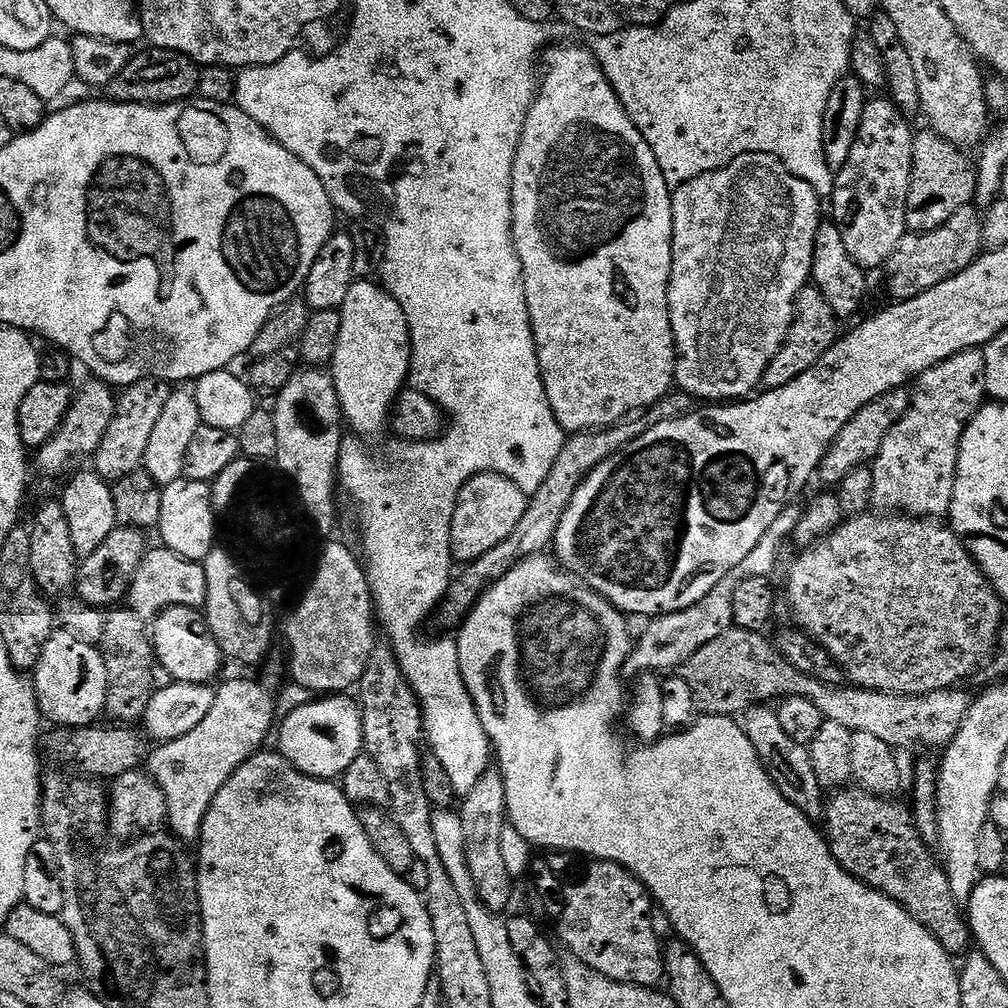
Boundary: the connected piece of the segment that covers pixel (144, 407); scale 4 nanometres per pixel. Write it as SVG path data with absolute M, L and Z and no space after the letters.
M151 376L127 385L119 393L114 418L108 423L102 442L94 453L94 470L103 480L115 482L126 478L126 474L141 471L146 446L150 443L150 434L158 423L158 418L162 418L162 410L166 402L170 402L173 390L173 385L169 381Z

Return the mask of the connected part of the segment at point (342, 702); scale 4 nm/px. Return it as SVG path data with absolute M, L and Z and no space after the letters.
M328 694L323 698L312 698L309 704L298 705L285 720L283 717L279 721L280 755L315 780L330 782L335 776L336 779L343 777L350 762L362 755L363 718L357 701L346 697L344 694Z

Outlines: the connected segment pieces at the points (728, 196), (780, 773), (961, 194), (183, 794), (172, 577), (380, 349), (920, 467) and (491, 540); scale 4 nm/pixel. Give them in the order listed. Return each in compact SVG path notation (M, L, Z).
M751 152L734 158L725 168L702 174L681 184L672 192L672 269L668 283L668 313L672 323L672 337L676 340L675 383L679 391L702 402L736 402L748 398L761 387L760 379L769 375L776 356L788 341L788 332L796 318L796 300L803 288L809 287L812 278L812 259L816 235L822 223L821 197L802 178L798 178L780 160L761 152Z
M757 706L743 713L743 730L752 739L758 758L776 781L780 793L809 820L819 821L819 816L821 819L826 812L826 792L818 782L818 774L814 774L811 751L805 745L794 742L794 738L782 730L782 722L778 722L778 711L768 708L771 707Z
M931 130L917 131L912 142L912 181L908 191L908 209L906 210L906 222L908 232L929 232L938 230L938 226L945 224L951 216L958 214L962 206L973 203L976 200L976 174L977 165L968 157L969 153L952 144L946 138Z
M272 664L268 668L269 676L265 678L264 684L259 684L256 680L228 680L224 685L216 688L216 697L213 698L210 706L210 714L190 730L190 734L182 734L182 738L163 741L159 746L151 749L146 760L146 768L151 777L161 788L165 795L168 815L166 819L167 827L177 840L191 842L200 836L200 831L205 831L206 821L212 810L212 803L222 790L222 786L228 779L236 773L243 764L255 756L257 752L265 747L264 739L268 735L273 735L274 725L277 723L276 716L276 696L272 693L272 688L280 684L280 668Z
M157 546L156 549L145 551L144 561L138 566L136 576L132 579L131 586L128 587L126 597L127 607L145 618L155 618L167 608L195 608L203 609L208 603L208 579L203 567L197 561L187 560L178 554L174 554L170 549Z
M353 282L350 294L346 294L344 307L339 309L340 332L336 336L336 349L332 355L330 375L340 399L343 419L356 432L385 431L390 420L392 405L404 391L412 367L412 334L408 331L408 319L402 314L402 306L387 290L376 282Z
M969 350L954 354L946 362L934 366L936 372L926 370L918 377L924 381L915 381L914 392L920 395L920 400L912 396L912 405L916 412L912 416L901 419L904 424L897 422L900 428L894 426L896 432L890 430L892 436L886 434L882 442L882 450L872 461L870 467L874 474L874 501L881 504L881 509L891 510L896 514L907 514L917 518L944 518L952 511L952 499L954 498L954 486L956 485L956 467L958 466L958 454L960 453L960 435L965 426L972 420L972 415L984 407L986 403L986 358L983 351Z
M485 470L482 474L471 476L464 483L464 489L458 494L458 502L452 519L452 556L455 559L471 562L494 550L510 534L514 534L514 526L526 514L528 500L510 478L499 471Z

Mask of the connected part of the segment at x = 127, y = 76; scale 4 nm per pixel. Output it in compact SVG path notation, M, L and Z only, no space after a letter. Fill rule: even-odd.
M152 48L133 55L132 61L109 82L106 92L117 104L179 104L197 95L201 65L181 52Z

